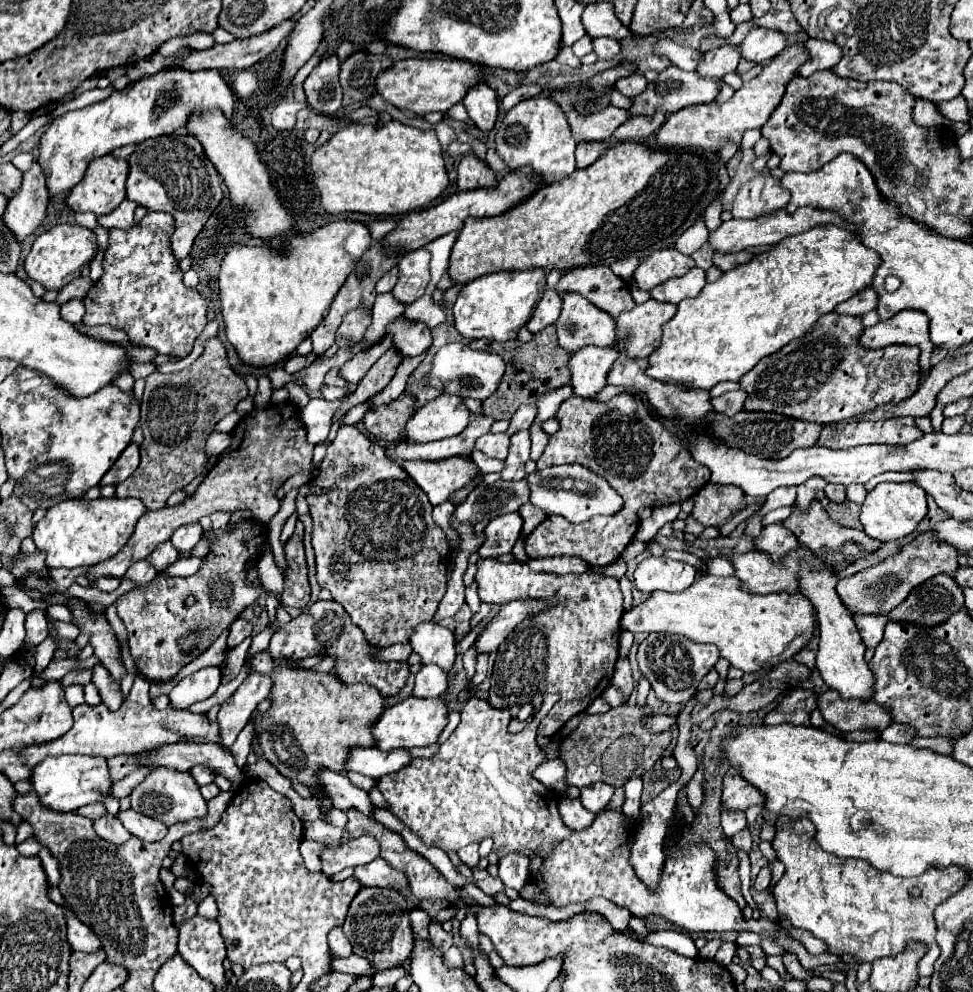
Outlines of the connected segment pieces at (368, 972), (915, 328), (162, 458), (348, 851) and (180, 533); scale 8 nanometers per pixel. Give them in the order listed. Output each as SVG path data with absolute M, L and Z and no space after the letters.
M355 954L347 956L347 958L333 956L331 966L337 972L347 972L347 974L355 974L355 976L373 976L377 972L377 968L373 968L373 964L369 964L369 960L355 956Z
M903 310L889 318L887 322L879 322L871 328L863 330L863 336L859 336L859 344L871 350L885 348L889 344L911 344L921 348L919 358L920 372L930 369L930 356L933 352L933 344L929 340L929 318L925 312L919 310Z
M219 338L205 342L205 352L191 364L191 368L175 374L153 372L145 382L139 420L145 436L141 444L141 464L125 482L117 484L115 496L133 496L143 500L147 510L159 510L173 492L183 490L197 476L205 474L209 460L205 454L205 442L213 432L213 426L225 414L233 412L237 402L243 400L249 390L245 380L231 370L225 346Z
M361 836L339 846L325 846L321 852L321 866L327 876L341 872L349 866L359 866L379 856L379 842L373 836Z
M189 524L189 526L177 528L171 542L177 548L177 552L187 554L187 552L191 552L195 548L195 544L201 540L201 536L203 536L201 526L199 524Z

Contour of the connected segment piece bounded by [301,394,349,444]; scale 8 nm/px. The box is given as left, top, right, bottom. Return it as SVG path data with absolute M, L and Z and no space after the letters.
M343 396L341 400L327 401L322 398L313 398L305 408L301 408L301 420L307 426L307 440L311 444L319 444L327 440L327 432L331 428L333 416L339 410L341 402L347 400L347 396Z

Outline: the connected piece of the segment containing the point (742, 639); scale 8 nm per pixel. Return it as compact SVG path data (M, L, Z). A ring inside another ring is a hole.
M699 576L685 592L651 592L651 596L633 606L621 620L623 630L681 634L693 642L715 644L731 666L745 672L771 668L793 658L813 636L813 606L801 594L773 592L751 594L741 588L737 578Z

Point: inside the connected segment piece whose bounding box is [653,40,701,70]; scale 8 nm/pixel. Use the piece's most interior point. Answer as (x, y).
(685, 58)

